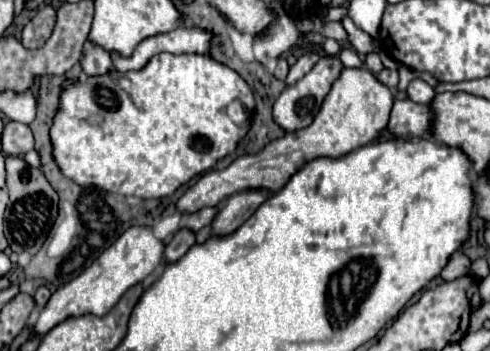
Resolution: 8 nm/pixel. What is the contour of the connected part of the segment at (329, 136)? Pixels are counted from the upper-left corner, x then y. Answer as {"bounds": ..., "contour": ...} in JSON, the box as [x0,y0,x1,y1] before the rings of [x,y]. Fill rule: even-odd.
{"bounds":[177,68,393,214],"contour":[[[345,68],[339,80],[333,84],[331,92],[327,94],[319,114],[307,128],[287,132],[283,138],[267,144],[267,148],[263,148],[259,154],[241,156],[225,170],[209,170],[197,180],[195,186],[191,186],[177,200],[177,212],[191,214],[205,206],[219,206],[231,194],[245,190],[265,188],[269,192],[279,192],[303,164],[319,156],[327,158],[345,156],[379,138],[381,132],[387,128],[391,106],[393,106],[391,90],[383,86],[369,70]]]}

